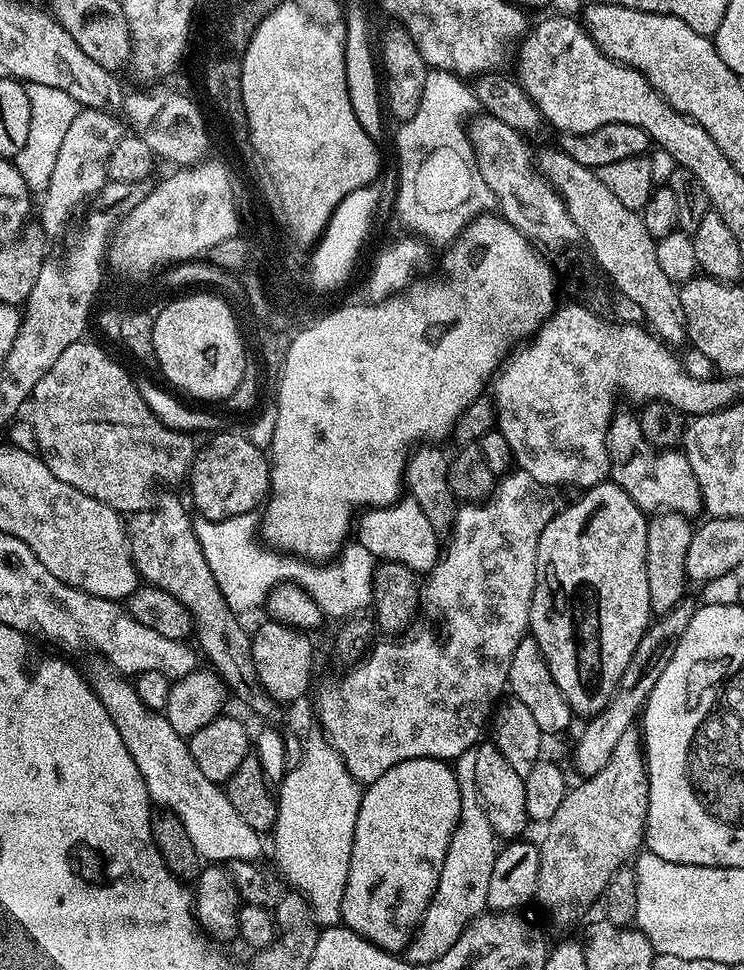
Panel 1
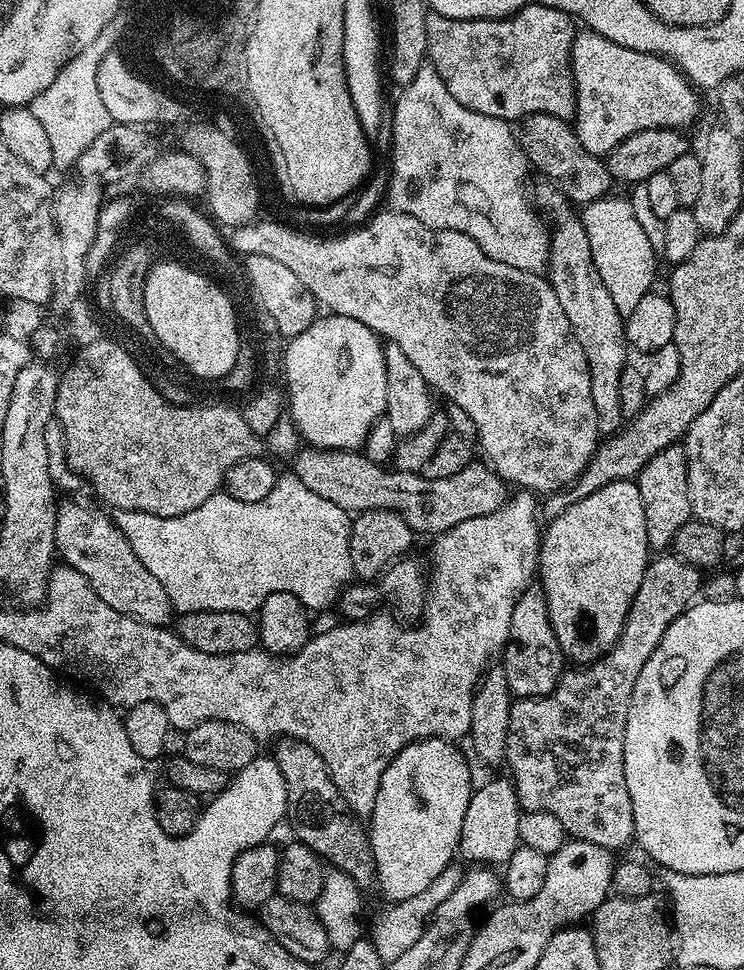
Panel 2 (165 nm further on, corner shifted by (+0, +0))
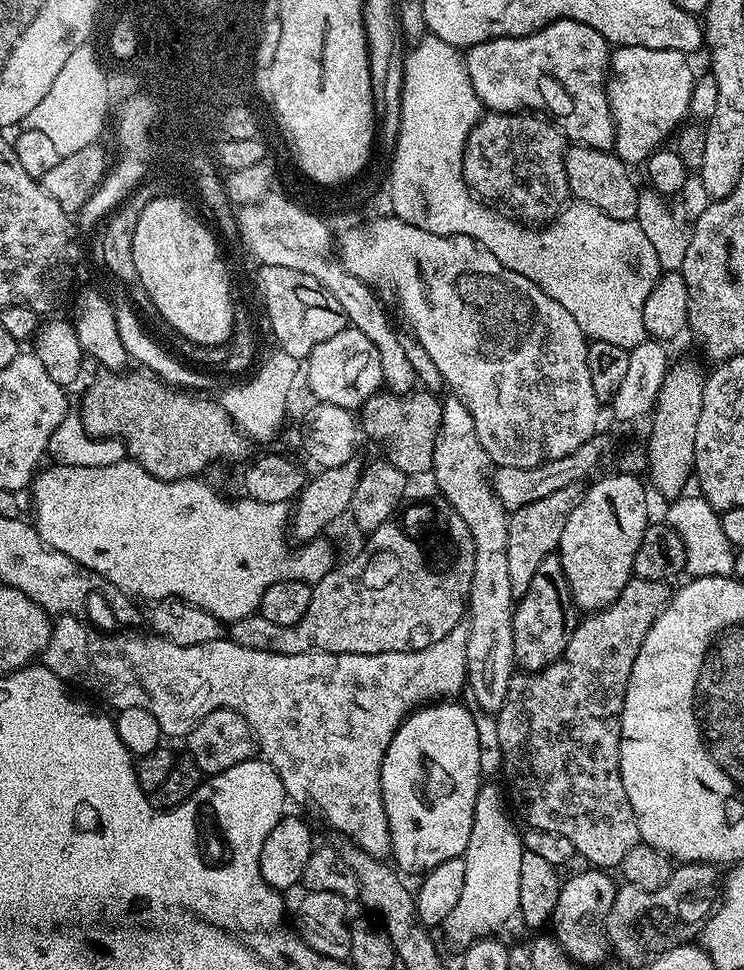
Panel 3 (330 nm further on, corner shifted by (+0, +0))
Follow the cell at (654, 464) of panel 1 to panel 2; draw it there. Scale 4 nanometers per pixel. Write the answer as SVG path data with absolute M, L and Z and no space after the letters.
M540 182L534 192L534 204L537 209L552 211L551 232L548 242L548 262L546 279L551 284L566 318L570 318L572 333L582 346L584 361L590 370L590 398L594 402L596 421L601 437L620 431L626 417L622 414L622 402L618 402L618 385L622 382L622 370L629 363L630 349L624 337L625 317L620 315L610 290L602 282L594 266L590 250L590 238L584 229L584 221L571 212L570 201L561 194L559 188L551 182Z

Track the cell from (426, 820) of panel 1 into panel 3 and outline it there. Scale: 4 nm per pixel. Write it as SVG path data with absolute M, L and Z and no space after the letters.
M433 702L417 708L400 723L400 729L384 755L380 789L390 826L391 859L404 874L427 874L447 859L463 857L466 846L472 843L476 799L480 796L482 783L478 727L473 709L456 703L460 702Z

